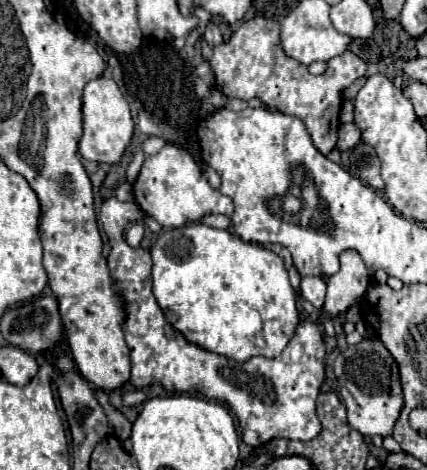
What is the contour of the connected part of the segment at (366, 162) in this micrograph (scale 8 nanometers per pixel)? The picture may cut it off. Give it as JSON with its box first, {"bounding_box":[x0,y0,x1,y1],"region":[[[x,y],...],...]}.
{"bounding_box":[350,142,384,188],"region":[[[364,142],[350,150],[350,172],[372,188],[384,188],[384,180],[380,176],[380,160],[374,154],[374,148]]]}

